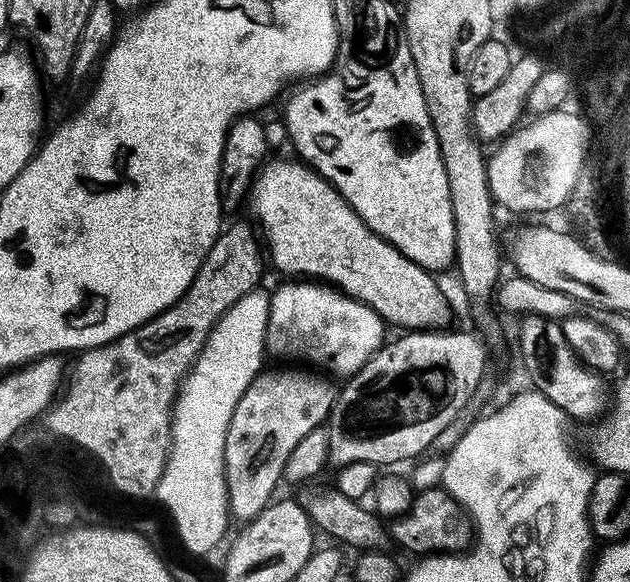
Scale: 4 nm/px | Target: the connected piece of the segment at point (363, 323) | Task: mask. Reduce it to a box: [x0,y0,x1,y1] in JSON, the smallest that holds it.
[266,282,385,378]

